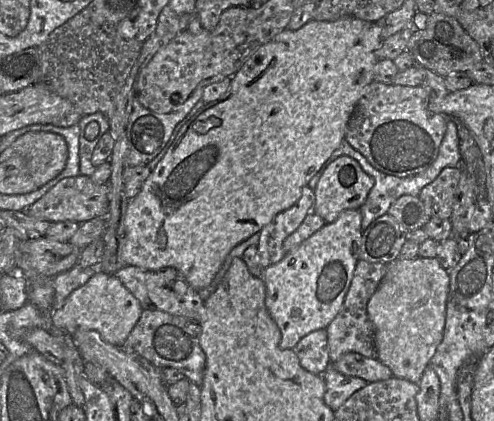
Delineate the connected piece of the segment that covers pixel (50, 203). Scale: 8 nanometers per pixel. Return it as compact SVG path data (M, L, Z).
M82 174L64 178L31 206L22 211L31 217L51 223L71 220L81 224L94 218L108 216L109 186L108 183L96 184L90 176Z

